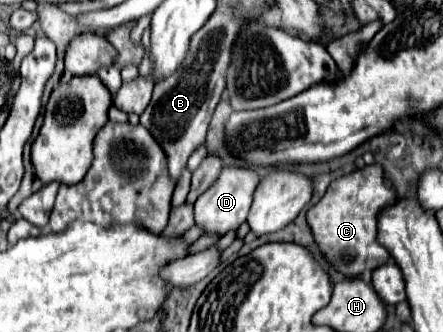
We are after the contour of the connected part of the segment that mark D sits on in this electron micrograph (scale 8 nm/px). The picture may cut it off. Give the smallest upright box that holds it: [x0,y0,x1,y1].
[195,167,259,235]

